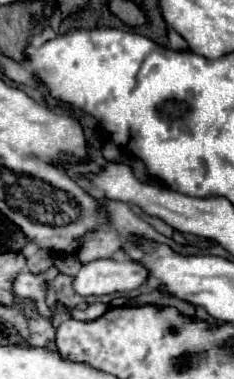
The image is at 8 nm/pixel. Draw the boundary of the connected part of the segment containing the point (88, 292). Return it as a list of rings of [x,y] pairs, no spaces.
[[[95,259],[89,263],[81,265],[81,271],[75,275],[73,279],[73,289],[83,295],[83,297],[91,297],[91,295],[107,295],[107,293],[115,293],[115,291],[131,291],[137,289],[139,285],[143,285],[147,279],[147,271],[131,261],[131,259]]]

